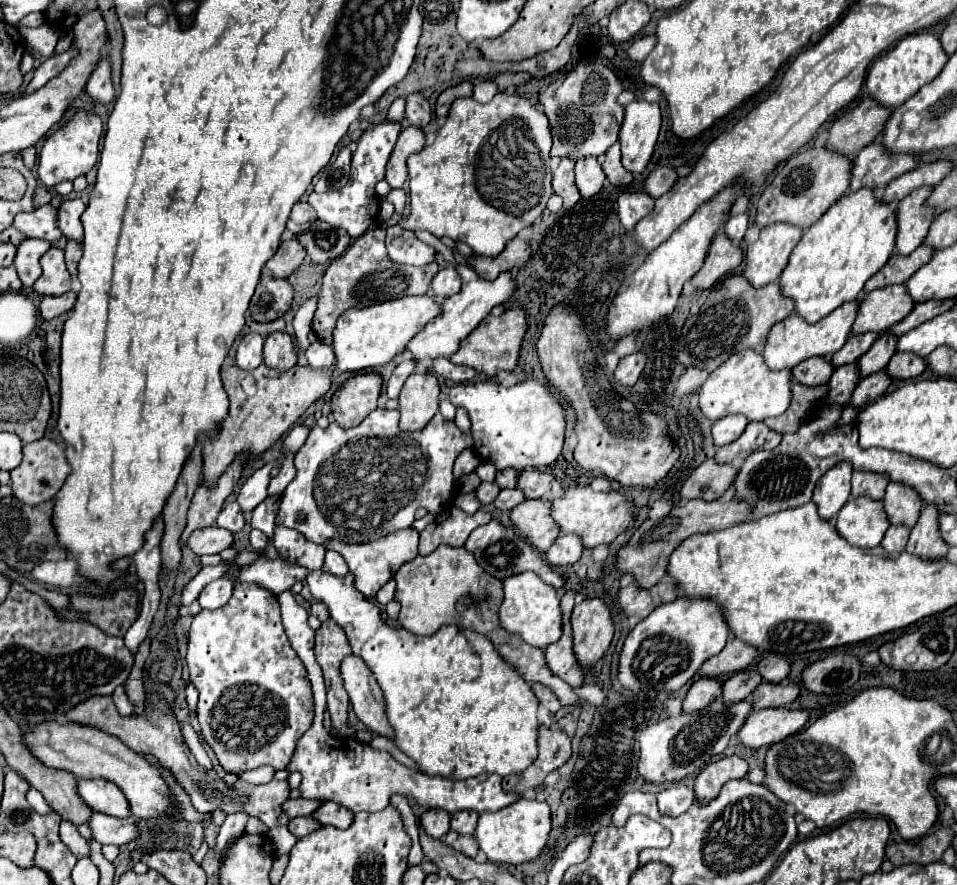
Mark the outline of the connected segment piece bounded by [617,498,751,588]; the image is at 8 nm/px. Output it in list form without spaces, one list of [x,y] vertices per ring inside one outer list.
[[[689,500],[685,506],[677,506],[671,510],[669,516],[661,518],[661,520],[645,520],[635,536],[631,538],[631,542],[621,548],[619,556],[617,556],[617,566],[621,572],[631,572],[635,574],[635,580],[641,588],[653,588],[667,572],[669,566],[669,554],[689,536],[693,534],[705,534],[705,532],[713,532],[713,530],[721,530],[721,528],[729,528],[733,524],[745,522],[751,516],[751,506],[743,500]]]

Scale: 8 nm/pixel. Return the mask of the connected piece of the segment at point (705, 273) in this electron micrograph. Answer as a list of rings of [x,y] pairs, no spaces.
[[[725,234],[715,236],[713,246],[709,248],[709,254],[705,258],[703,268],[693,276],[695,288],[711,288],[723,274],[735,270],[743,260],[743,250],[735,246]]]

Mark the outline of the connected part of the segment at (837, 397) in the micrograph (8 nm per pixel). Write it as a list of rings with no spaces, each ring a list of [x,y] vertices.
[[[845,364],[843,372],[833,372],[831,380],[829,380],[829,404],[839,404],[839,406],[849,406],[851,394],[857,386],[857,382],[861,380],[861,372],[859,372],[859,364]]]

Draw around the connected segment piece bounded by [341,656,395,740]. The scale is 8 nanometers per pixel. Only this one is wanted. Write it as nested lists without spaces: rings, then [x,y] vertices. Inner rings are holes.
[[[349,656],[341,664],[341,676],[345,680],[345,690],[351,698],[357,718],[375,734],[395,738],[395,732],[385,716],[385,698],[369,668],[361,658]]]

